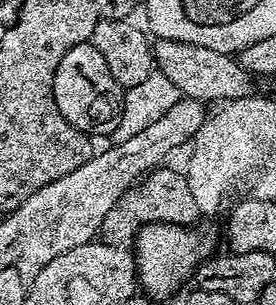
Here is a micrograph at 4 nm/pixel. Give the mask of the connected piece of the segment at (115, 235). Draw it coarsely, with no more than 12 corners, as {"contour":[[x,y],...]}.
{"contour":[[167,166],[127,190],[101,241],[130,248],[145,224],[201,215],[185,173]]}

